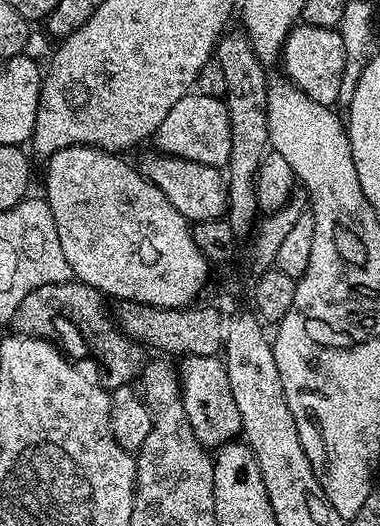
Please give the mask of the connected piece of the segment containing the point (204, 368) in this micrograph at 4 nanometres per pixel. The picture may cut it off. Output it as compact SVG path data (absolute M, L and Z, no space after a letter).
M185 356L180 362L181 399L195 440L206 448L226 446L241 434L241 421L224 361L217 356Z

